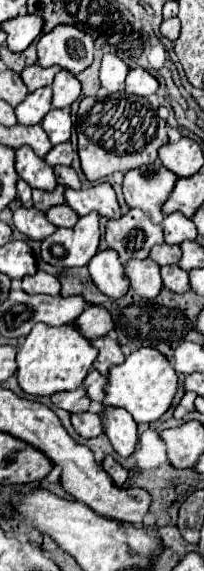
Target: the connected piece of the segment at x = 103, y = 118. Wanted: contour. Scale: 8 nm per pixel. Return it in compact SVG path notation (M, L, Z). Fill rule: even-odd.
M126 92L112 94L102 100L82 98L80 110L78 110L78 120L76 120L76 132L78 132L78 154L80 154L82 172L90 182L96 182L96 180L110 176L114 172L128 172L128 170L152 164L158 158L160 146L164 146L168 142L166 120L158 118L158 114L150 102L144 104L144 98L136 98Z

